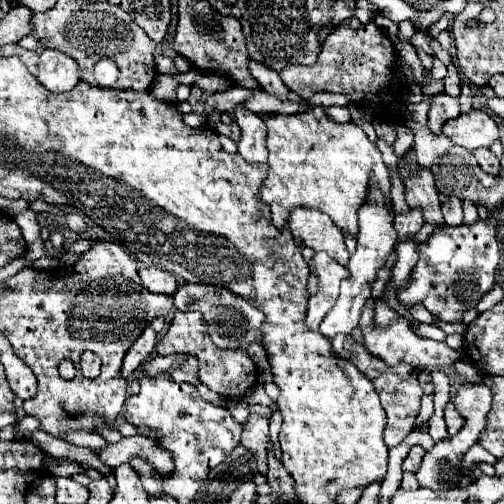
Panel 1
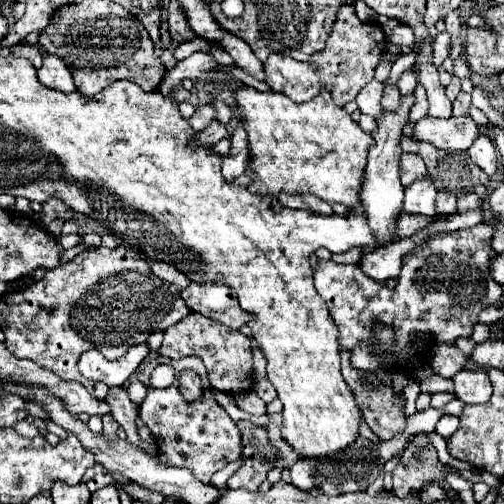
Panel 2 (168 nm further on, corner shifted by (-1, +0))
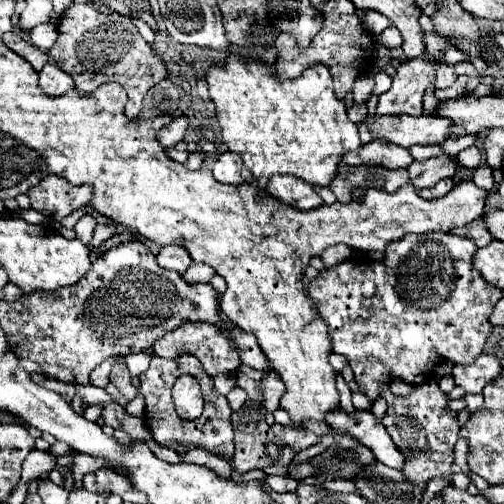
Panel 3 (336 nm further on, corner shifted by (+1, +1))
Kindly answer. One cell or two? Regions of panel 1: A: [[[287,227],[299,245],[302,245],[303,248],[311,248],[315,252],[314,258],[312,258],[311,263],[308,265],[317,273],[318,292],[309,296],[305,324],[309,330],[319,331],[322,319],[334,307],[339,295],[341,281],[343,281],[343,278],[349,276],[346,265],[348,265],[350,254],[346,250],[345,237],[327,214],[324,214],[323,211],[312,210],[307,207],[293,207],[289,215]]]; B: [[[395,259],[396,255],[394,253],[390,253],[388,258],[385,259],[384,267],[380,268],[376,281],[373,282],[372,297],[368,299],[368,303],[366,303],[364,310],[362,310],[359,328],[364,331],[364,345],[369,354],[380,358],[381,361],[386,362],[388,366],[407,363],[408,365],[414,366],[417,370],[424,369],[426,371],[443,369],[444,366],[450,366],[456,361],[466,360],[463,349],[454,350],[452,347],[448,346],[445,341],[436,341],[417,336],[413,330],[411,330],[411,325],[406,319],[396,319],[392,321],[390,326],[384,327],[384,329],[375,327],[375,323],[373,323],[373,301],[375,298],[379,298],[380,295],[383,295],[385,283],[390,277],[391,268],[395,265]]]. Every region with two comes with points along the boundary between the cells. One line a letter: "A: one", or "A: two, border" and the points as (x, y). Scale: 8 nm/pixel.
A: two, border (315, 253), (324, 251), (341, 265), (345, 266)
B: one

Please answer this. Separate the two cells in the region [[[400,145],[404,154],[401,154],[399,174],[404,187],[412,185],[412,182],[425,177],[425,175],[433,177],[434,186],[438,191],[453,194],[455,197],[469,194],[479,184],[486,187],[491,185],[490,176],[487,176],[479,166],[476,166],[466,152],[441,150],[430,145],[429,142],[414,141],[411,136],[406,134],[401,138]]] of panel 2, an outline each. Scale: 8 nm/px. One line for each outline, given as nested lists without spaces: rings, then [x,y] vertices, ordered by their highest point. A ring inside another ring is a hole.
[[[406,134],[401,138],[400,145],[404,153],[418,154],[423,158],[428,175],[433,177],[438,191],[458,197],[469,194],[479,184],[491,185],[490,176],[476,166],[466,152],[441,150],[429,142],[414,141]]]
[[[404,153],[401,154],[399,162],[400,181],[404,187],[412,185],[419,178],[428,175],[427,165],[423,158],[418,154]]]

